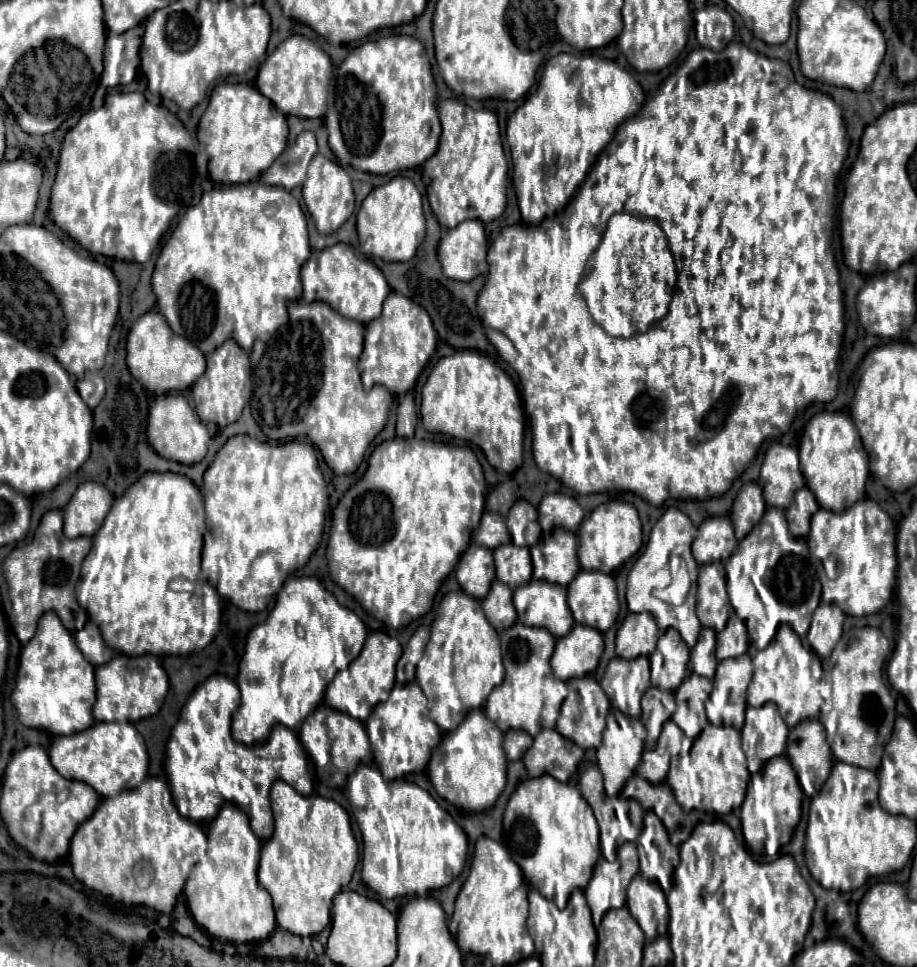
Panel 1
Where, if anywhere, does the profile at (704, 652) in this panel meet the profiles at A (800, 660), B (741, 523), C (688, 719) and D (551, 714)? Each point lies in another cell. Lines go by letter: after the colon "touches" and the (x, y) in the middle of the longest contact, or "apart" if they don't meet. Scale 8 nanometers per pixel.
A: apart
B: apart
C: touches (700, 675)
D: apart

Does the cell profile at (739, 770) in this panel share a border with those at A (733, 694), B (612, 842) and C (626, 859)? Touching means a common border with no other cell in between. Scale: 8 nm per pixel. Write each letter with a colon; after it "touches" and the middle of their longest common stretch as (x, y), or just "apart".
A: touches (724, 725)
B: apart
C: apart

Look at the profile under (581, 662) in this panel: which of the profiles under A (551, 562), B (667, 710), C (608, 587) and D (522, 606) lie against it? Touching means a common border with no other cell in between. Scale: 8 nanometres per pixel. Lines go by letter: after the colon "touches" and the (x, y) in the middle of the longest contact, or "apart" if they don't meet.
A: apart
B: apart
C: touches (589, 626)
D: touches (566, 633)

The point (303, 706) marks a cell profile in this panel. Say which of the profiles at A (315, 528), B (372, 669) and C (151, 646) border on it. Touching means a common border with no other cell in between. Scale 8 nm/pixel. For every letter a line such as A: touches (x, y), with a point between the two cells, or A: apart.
A: touches (279, 590)
B: touches (345, 668)
C: apart

